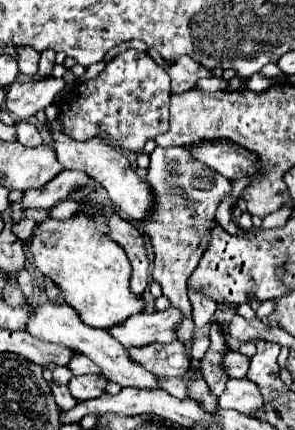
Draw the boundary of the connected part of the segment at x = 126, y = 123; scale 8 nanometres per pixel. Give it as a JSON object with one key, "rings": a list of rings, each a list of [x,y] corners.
{"rings":[[[133,48],[117,54],[111,62],[107,62],[105,70],[79,86],[75,86],[59,104],[59,120],[63,132],[75,140],[89,140],[89,138],[103,138],[113,148],[121,148],[127,152],[141,152],[145,142],[169,130],[169,78],[167,72],[145,52],[137,52]]]}

